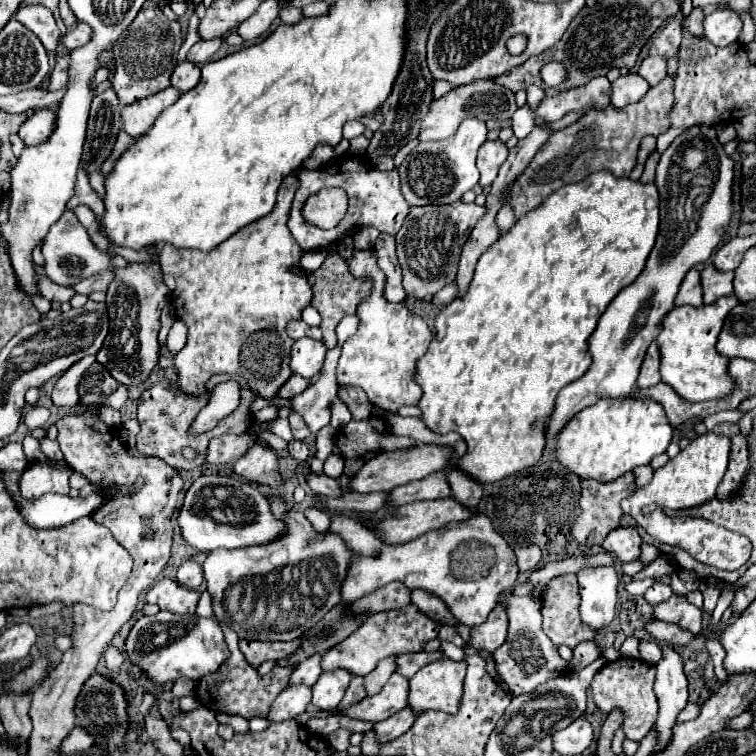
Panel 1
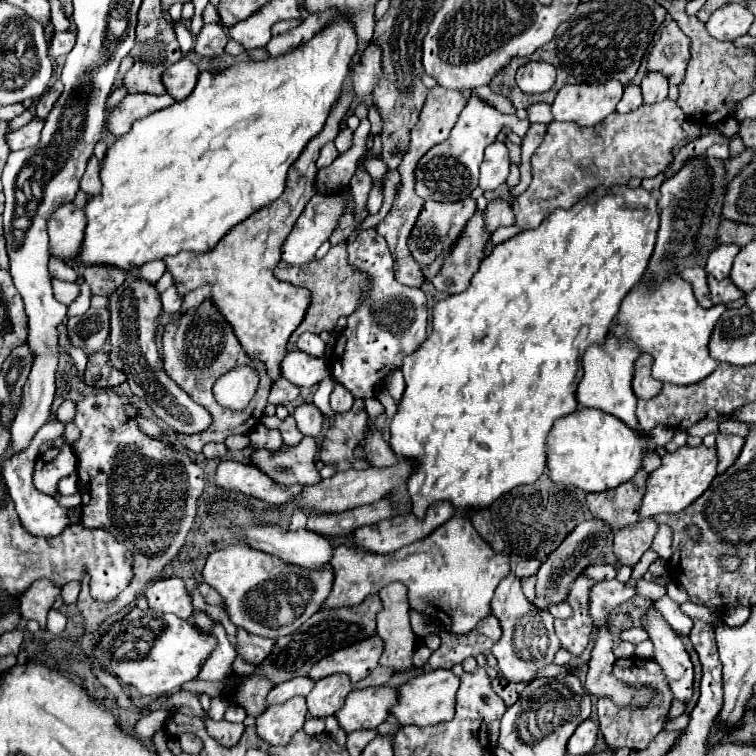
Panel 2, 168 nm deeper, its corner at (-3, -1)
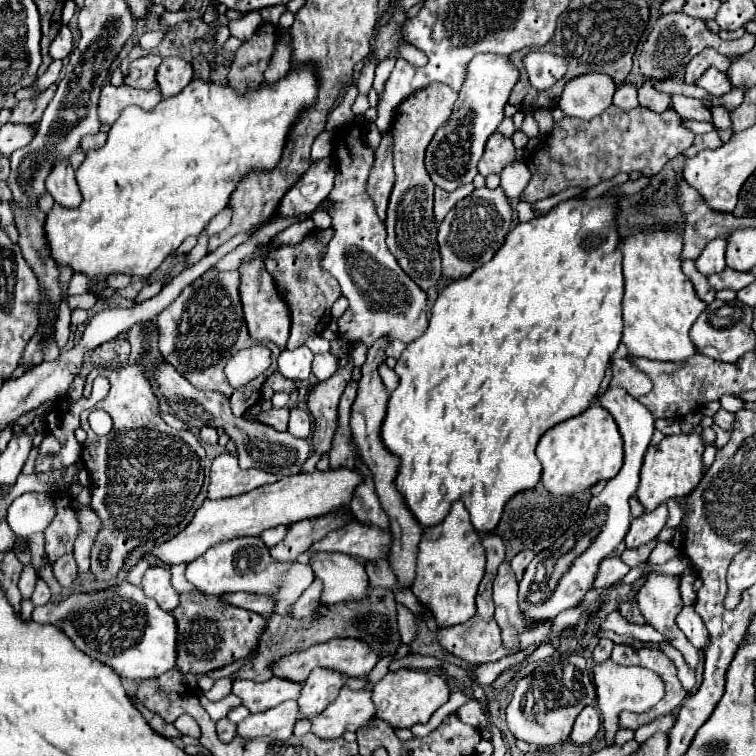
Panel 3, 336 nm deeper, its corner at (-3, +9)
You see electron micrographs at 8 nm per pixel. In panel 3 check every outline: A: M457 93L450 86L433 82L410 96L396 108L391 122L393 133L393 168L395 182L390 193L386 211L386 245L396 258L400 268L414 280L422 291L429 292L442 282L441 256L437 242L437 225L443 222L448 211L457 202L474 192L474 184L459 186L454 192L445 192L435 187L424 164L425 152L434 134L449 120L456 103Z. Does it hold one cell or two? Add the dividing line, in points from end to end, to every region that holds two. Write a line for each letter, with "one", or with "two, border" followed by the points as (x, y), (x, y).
A: two, border (435, 187), (432, 194), (432, 211), (434, 221), (437, 224)

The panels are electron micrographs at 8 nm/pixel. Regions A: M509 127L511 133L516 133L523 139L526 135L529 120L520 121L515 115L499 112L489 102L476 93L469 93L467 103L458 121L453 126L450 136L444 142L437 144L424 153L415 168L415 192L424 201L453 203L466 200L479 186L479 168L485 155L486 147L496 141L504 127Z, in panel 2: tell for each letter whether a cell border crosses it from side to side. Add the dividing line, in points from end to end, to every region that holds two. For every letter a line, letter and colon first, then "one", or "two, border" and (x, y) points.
A: one

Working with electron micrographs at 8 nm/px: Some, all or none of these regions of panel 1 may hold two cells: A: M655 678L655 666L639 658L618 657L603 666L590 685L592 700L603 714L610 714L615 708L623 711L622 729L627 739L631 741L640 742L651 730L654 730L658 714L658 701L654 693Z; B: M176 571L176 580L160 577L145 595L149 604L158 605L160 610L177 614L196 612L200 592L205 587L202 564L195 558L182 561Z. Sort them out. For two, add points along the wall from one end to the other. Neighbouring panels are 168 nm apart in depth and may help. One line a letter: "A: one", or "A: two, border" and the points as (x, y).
A: one
B: two, border (176, 579), (180, 584), (188, 588), (200, 590)

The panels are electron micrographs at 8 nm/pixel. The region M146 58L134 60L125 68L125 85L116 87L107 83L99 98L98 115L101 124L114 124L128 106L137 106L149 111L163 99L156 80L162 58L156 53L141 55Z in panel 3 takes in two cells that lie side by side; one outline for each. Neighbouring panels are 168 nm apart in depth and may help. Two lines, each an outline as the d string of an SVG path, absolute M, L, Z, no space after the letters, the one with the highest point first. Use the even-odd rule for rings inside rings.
M154 52L141 56L146 58L138 58L128 66L128 70L125 68L125 85L143 90L158 88L156 74L162 58Z
M107 83L100 93L98 115L101 124L111 125L118 120L126 107L134 105L149 111L154 109L162 99L159 88L143 90L127 85L116 87L112 83Z

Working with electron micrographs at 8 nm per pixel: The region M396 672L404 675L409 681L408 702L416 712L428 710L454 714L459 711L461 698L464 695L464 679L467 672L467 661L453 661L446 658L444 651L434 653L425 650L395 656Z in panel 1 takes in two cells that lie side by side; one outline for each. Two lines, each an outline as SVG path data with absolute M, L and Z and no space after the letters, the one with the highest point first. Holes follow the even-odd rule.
M423 650L417 653L396 655L396 672L404 675L408 680L415 676L417 671L420 671L420 669L425 667L428 663L438 661L442 658L446 658L442 650L434 651L434 653L425 652L425 650Z
M442 658L422 667L409 681L408 702L416 712L428 710L454 714L464 695L467 661Z

